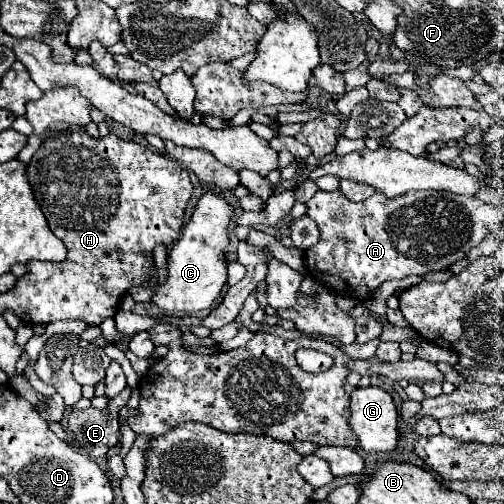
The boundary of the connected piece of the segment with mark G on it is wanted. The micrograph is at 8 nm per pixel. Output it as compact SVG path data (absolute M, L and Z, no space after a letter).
M377 386L355 388L349 396L349 410L349 428L365 452L391 452L397 446L397 408L385 390Z

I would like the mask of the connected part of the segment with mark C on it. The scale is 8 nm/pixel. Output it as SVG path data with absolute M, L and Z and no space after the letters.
M205 192L193 212L191 222L185 226L179 242L167 256L167 280L159 284L151 302L169 314L195 314L209 310L227 282L227 262L219 256L229 246L227 224L231 222L231 206L215 192Z

